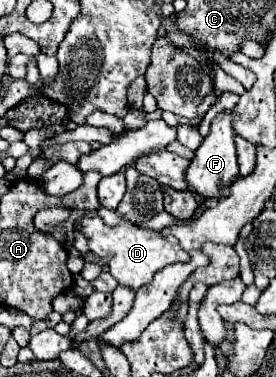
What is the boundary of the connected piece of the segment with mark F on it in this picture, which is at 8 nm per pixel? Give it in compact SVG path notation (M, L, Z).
M225 110L215 116L211 122L211 132L203 140L203 144L195 150L195 158L191 160L187 168L187 182L193 192L197 192L203 198L221 198L227 194L231 182L239 176L239 162L237 162L237 148L235 148L235 130L233 130L235 114Z

